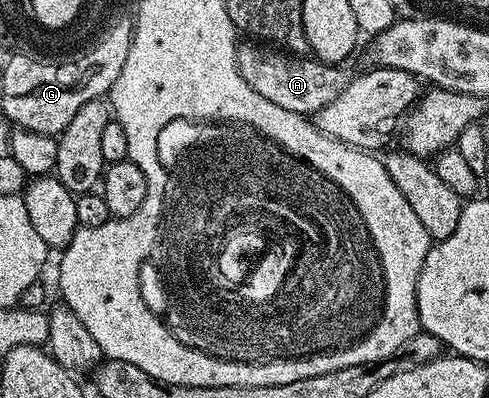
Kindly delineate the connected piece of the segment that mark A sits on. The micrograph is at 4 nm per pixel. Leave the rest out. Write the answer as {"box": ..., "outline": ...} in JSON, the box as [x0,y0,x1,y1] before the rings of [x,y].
{"box":[236,42,349,116],"outline":[[[246,42],[237,47],[236,62],[239,64],[243,79],[260,96],[271,103],[281,105],[286,111],[298,112],[312,116],[320,112],[326,104],[333,103],[348,87],[349,74],[342,72],[335,63],[322,62],[310,56],[298,57],[264,47],[260,44]]]}

